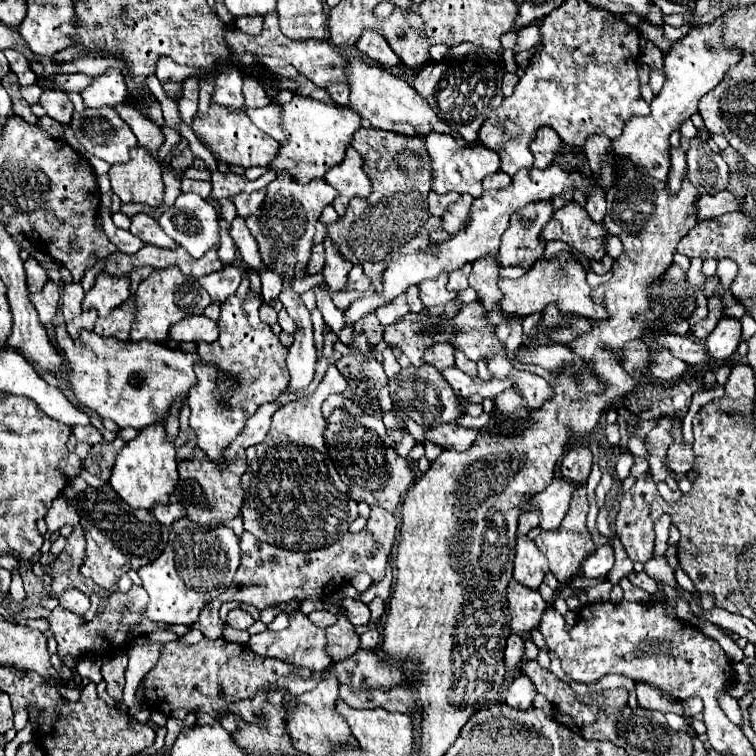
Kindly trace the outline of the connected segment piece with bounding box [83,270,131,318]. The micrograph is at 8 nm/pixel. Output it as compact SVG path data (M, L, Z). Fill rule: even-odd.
M101 270L95 278L95 286L83 298L83 310L95 308L97 314L103 318L111 312L111 308L117 308L121 302L125 302L127 296L131 296L129 278L107 276L107 272Z

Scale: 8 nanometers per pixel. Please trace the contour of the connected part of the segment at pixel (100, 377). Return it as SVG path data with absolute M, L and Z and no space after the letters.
M65 324L55 326L55 340L59 342L59 348L65 356L65 382L71 394L77 398L77 402L91 412L99 414L101 418L111 418L117 426L121 428L135 428L141 430L163 414L167 416L171 410L171 404L177 396L187 396L189 388L197 382L193 364L199 360L195 354L183 354L181 350L169 350L165 344L149 342L149 340L139 340L139 342L123 342L115 338L103 338L95 332L79 332L79 338L71 338L65 332Z

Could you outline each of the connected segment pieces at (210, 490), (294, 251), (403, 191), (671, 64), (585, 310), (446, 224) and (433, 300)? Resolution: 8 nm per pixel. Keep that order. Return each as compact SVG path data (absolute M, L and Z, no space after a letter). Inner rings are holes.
M338 340L333 346L332 358L321 358L317 362L316 374L313 382L309 385L307 390L303 392L293 392L289 394L281 394L275 402L271 404L263 404L245 424L243 432L239 434L236 440L233 440L228 448L224 451L225 461L221 464L215 464L211 460L207 460L207 454L203 456L201 448L195 448L195 456L191 460L183 460L179 462L179 474L181 474L181 482L175 482L175 492L173 496L177 498L177 502L181 502L187 510L187 518L195 524L207 524L207 526L219 526L223 520L237 516L241 504L243 504L243 488L239 484L247 464L245 464L245 448L251 444L257 444L265 438L269 424L271 424L271 414L281 408L283 404L297 400L303 396L311 396L321 382L325 372L331 363L335 363L341 356L349 354L349 348Z
M277 172L277 178L267 186L267 198L263 202L263 208L255 216L245 220L247 228L251 230L251 234L259 244L259 252L267 268L277 270L279 274L287 272L293 278L295 262L307 264L313 246L315 222L321 210L327 204L331 204L335 196L337 190L329 186L323 178L299 184L297 180L289 180L287 172Z
M359 128L351 146L363 156L365 170L373 180L373 192L367 198L349 202L345 216L327 224L331 240L339 246L345 260L361 264L373 282L379 282L387 260L417 252L431 244L429 232L441 230L441 218L427 212L427 194L431 190L431 160L423 148L425 136L399 136L379 128ZM409 148L419 148L413 152Z
M707 24L701 30L691 28L687 36L673 42L669 52L663 58L665 84L661 92L651 102L651 114L635 116L627 120L621 138L613 140L611 152L617 156L629 156L645 174L651 174L657 180L667 180L669 174L669 134L679 128L683 120L697 112L697 102L703 94L713 90L725 76L727 68L739 60L737 50L729 50L721 46L721 32L717 24ZM705 40L713 42L715 48L707 50Z
M563 252L551 260L537 260L531 266L531 270L517 280L499 278L499 290L503 292L503 300L499 302L499 306L507 314L529 316L535 312L543 312L547 304L557 304L561 312L575 312L587 318L607 316L607 310L603 308L603 304L595 304L591 300L591 288L585 282L585 268L569 252Z
M461 194L461 198L451 204L451 208L443 214L443 230L445 232L459 232L459 228L463 228L463 224L467 224L467 212L471 208L473 198L467 194Z
M440 274L435 280L425 280L423 284L419 284L421 288L421 302L425 305L425 308L433 308L433 306L443 306L447 302L451 302L457 294L455 292L449 292L445 288L445 284L448 282L448 274Z

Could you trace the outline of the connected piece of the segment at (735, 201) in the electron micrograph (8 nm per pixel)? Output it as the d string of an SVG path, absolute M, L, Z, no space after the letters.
M727 190L717 192L713 196L705 194L705 196L699 196L699 200L697 200L699 220L715 218L715 216L721 216L721 214L727 214L727 212L735 212L735 210L741 210L739 198L733 192L727 192Z

